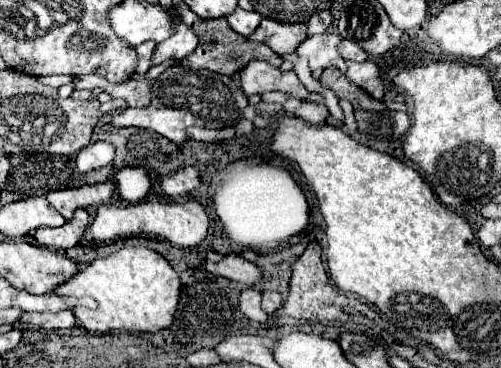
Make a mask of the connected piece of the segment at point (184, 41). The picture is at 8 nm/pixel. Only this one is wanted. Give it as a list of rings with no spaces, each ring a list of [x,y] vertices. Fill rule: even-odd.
[[[176,22],[176,32],[168,40],[164,40],[156,46],[152,62],[162,64],[164,60],[186,58],[188,54],[192,54],[196,50],[196,46],[198,46],[198,38],[196,38],[194,30],[188,28],[184,22]]]

